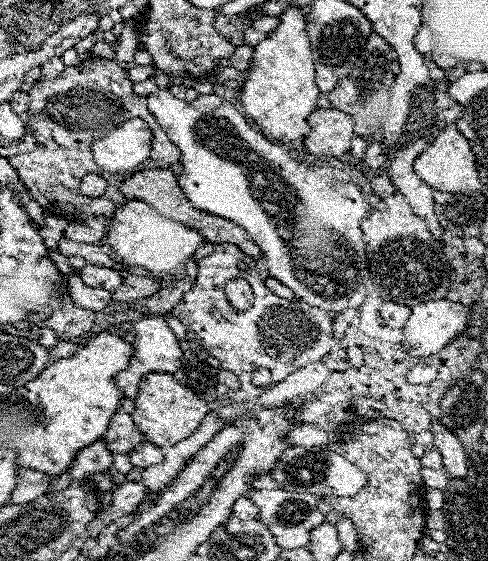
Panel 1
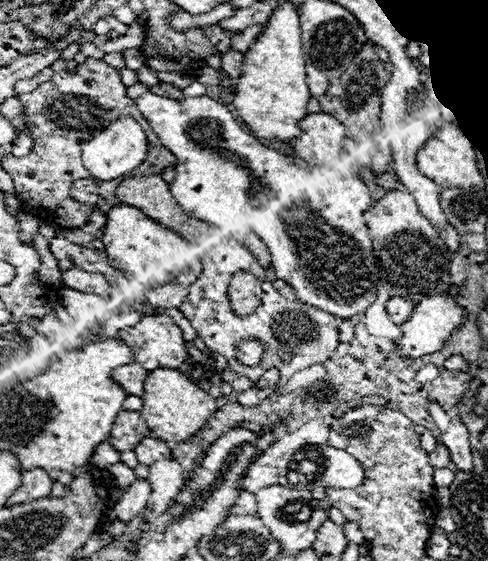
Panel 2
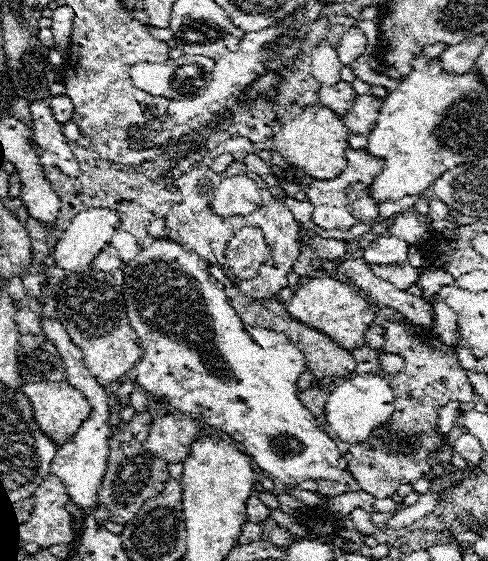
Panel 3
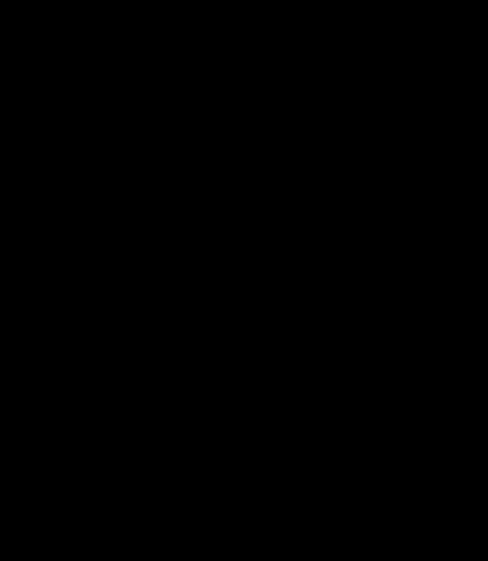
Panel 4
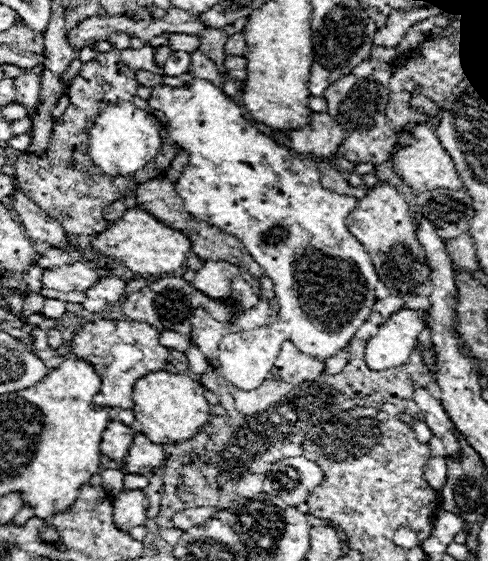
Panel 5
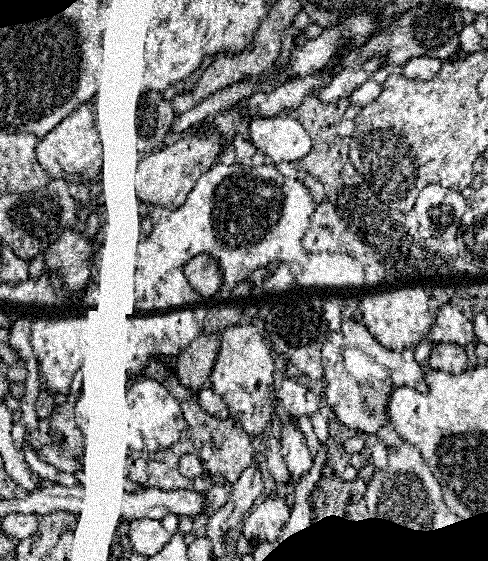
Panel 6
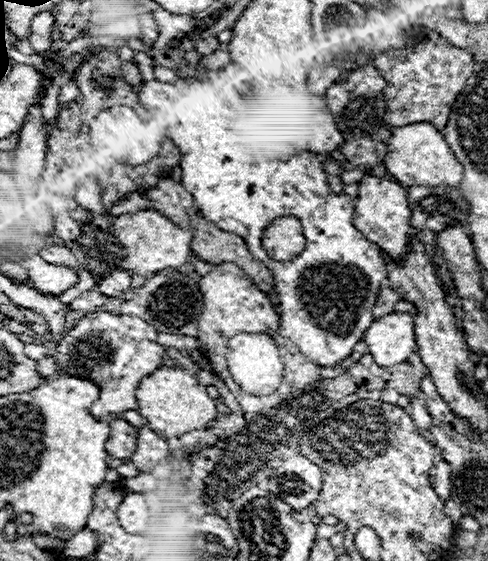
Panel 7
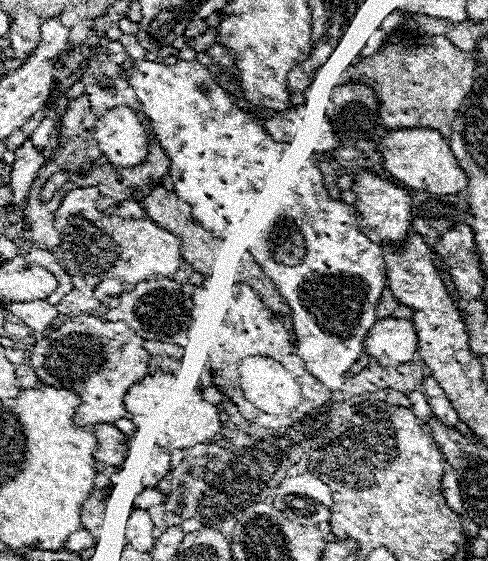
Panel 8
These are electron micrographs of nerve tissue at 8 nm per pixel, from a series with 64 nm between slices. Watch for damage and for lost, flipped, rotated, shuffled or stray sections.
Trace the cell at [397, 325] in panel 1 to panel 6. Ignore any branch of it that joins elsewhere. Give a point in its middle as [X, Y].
[246, 152]

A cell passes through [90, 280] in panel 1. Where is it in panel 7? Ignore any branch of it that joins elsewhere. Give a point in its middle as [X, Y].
[50, 279]

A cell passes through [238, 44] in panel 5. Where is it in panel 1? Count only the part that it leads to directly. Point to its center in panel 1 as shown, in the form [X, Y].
[263, 28]

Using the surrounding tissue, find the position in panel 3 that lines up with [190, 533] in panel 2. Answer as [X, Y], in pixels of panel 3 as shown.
[298, 13]

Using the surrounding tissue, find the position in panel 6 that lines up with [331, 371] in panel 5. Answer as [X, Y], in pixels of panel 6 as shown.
[319, 189]

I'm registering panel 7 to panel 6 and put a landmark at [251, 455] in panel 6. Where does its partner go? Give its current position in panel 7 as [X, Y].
[72, 230]

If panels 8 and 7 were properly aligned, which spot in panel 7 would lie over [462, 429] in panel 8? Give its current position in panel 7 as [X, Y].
[456, 424]

